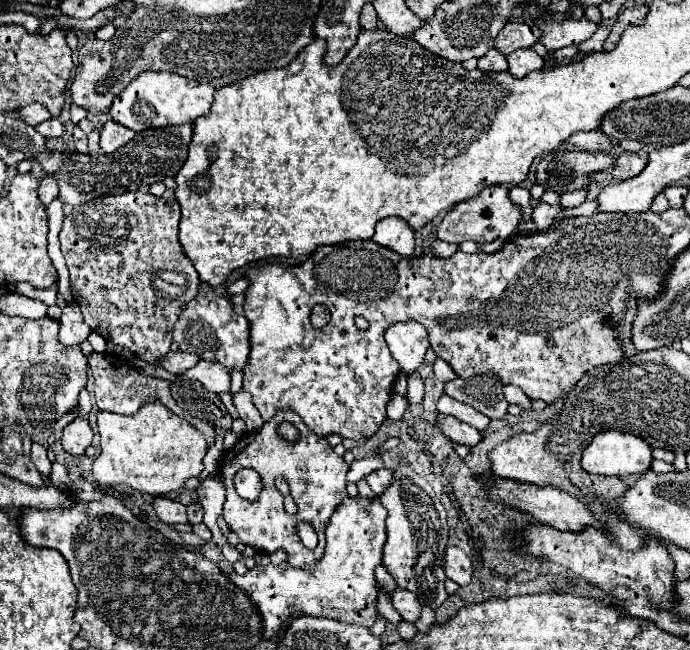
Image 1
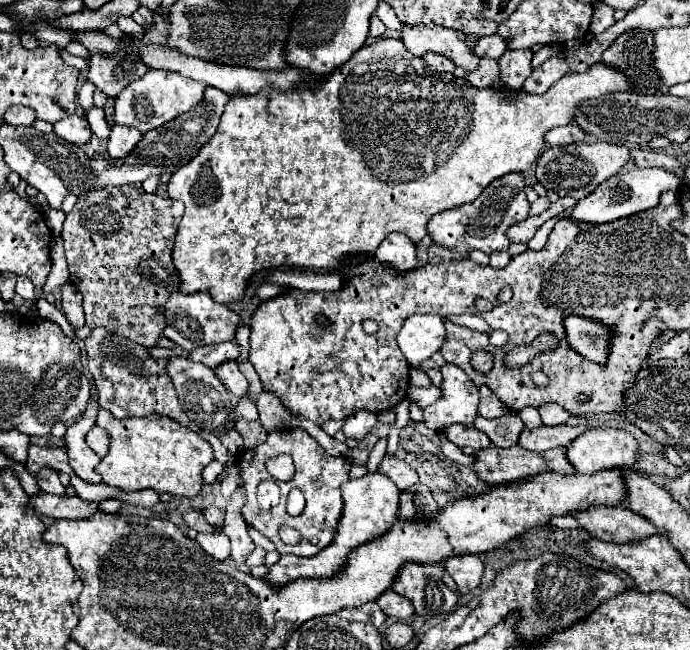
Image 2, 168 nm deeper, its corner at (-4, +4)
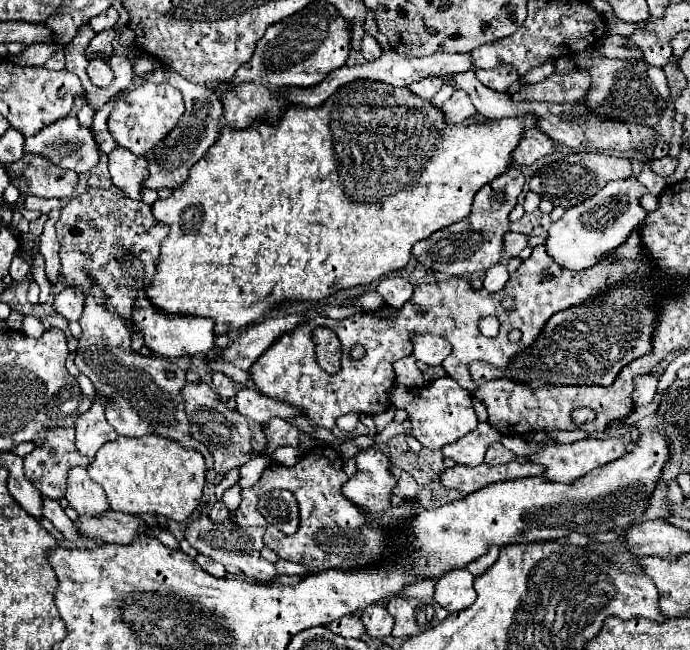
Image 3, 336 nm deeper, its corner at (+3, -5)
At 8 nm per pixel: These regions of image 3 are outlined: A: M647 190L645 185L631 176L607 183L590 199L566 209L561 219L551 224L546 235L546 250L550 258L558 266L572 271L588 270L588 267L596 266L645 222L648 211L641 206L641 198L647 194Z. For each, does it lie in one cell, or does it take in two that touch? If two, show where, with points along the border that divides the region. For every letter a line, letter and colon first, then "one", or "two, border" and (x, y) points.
A: one

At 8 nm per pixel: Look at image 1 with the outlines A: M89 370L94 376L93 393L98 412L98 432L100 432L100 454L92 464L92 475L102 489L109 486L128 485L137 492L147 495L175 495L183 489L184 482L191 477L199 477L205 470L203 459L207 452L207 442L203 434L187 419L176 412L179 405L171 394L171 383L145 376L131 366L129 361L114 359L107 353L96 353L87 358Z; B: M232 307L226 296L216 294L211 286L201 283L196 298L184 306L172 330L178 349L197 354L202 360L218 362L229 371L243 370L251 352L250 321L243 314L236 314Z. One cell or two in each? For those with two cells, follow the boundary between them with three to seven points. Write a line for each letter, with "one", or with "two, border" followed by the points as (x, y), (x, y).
A: two, border (100, 410), (104, 409), (131, 414), (144, 403), (160, 402), (175, 411)
B: one

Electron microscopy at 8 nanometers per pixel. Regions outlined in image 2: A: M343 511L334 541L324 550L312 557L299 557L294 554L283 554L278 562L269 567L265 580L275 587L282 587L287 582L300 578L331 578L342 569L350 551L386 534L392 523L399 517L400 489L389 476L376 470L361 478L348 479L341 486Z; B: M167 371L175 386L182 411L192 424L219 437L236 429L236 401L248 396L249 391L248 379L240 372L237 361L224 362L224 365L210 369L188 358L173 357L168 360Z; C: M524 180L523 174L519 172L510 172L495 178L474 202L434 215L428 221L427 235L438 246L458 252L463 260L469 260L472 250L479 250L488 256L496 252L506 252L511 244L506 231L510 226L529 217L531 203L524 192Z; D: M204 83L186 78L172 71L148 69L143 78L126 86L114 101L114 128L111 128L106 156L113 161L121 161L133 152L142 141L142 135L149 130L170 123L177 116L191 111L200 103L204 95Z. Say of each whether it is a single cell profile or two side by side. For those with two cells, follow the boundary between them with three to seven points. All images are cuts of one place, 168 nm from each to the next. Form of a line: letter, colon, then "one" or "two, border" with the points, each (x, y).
A: one
B: two, border (213, 369), (215, 375), (236, 400)
C: one
D: two, border (116, 124), (135, 127), (142, 134)

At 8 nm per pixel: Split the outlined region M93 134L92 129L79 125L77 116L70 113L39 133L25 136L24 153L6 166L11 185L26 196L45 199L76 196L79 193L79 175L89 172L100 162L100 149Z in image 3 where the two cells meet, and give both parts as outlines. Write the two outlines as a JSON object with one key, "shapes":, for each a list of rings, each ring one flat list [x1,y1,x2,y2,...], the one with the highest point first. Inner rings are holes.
{"shapes":[[[70,113,68,117,58,119,56,123,44,127,39,133,25,136,24,152,44,155,54,165,66,170,76,171,78,175,83,175,100,162,100,149,93,134,92,129,79,125,77,116]],[[24,152,6,166,11,185,20,193,51,198,72,198,78,194,79,175,54,165,44,155]]]}

